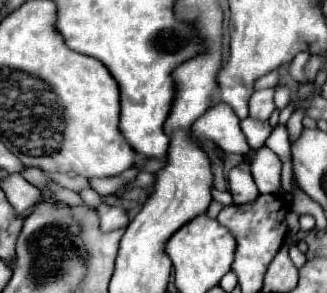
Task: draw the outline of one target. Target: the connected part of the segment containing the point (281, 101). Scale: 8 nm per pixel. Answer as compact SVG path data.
M279 86L279 88L275 90L275 106L277 106L279 110L283 110L283 108L289 104L289 100L291 100L291 90L289 90L287 86Z

